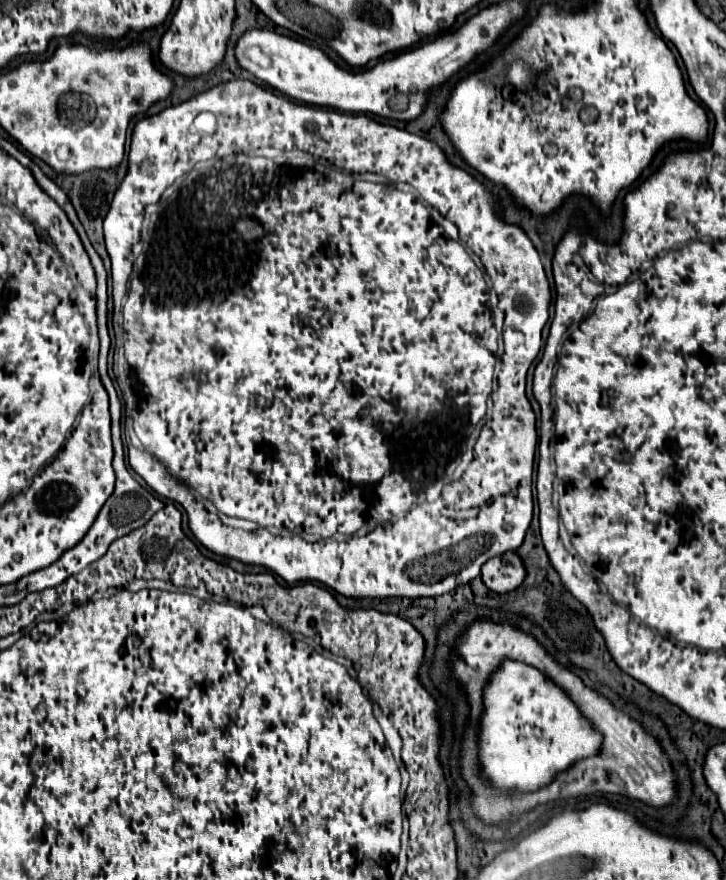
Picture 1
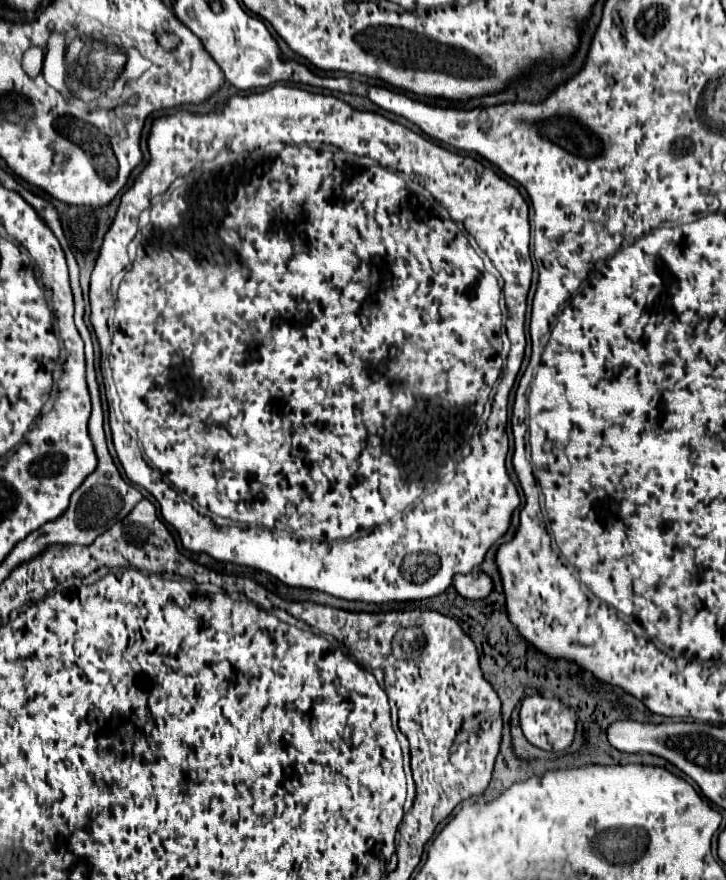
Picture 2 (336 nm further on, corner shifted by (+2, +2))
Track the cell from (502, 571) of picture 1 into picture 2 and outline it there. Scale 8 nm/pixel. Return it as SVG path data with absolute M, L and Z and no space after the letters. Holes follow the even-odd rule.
M475 568L469 574L457 574L453 578L453 584L455 584L455 590L467 600L481 600L481 598L489 596L489 592L493 590L491 578L485 572L481 572L479 568Z

